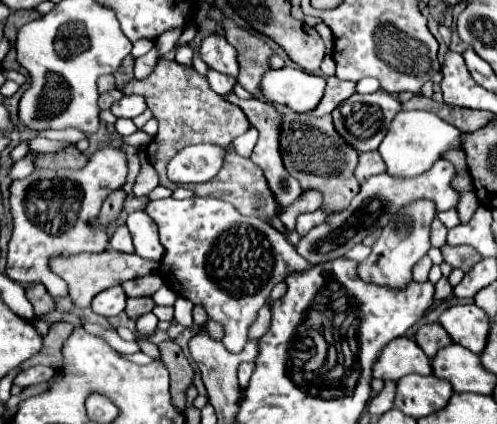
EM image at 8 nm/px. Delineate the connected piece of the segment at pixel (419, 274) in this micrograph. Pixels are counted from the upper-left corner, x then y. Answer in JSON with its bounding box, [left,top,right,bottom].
[413,255,432,282]

